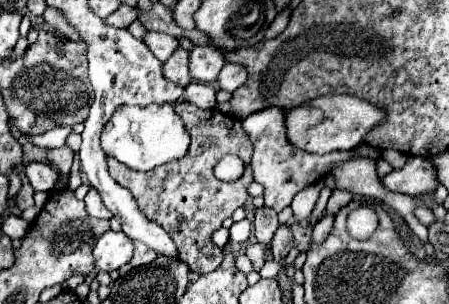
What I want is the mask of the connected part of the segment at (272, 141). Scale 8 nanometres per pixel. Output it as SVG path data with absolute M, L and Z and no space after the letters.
M267 107L263 111L253 113L251 117L241 121L245 133L249 135L249 141L253 143L253 159L251 159L251 169L253 177L259 185L263 185L263 197L265 197L265 207L275 209L281 213L285 207L291 205L293 197L307 185L317 183L327 177L331 163L335 161L347 161L353 157L353 153L359 153L363 157L379 157L379 149L369 149L369 145L359 145L353 151L333 151L327 155L315 155L315 153L305 153L291 145L285 135L285 113L279 107Z

